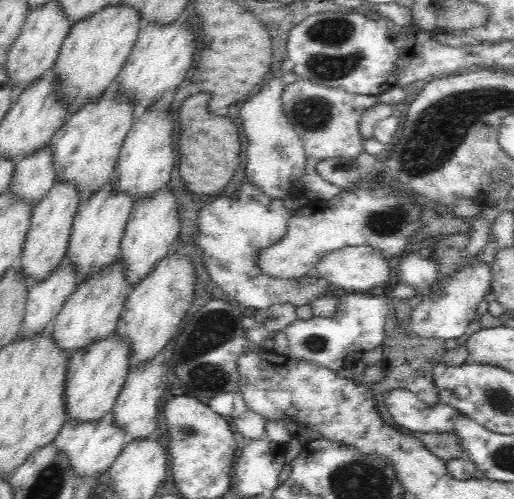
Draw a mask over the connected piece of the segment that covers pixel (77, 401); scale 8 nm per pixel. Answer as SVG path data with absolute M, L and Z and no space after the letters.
M114 332L114 337L108 337L108 339L104 339L104 341L96 341L94 345L90 345L88 349L84 349L84 351L80 351L78 353L74 353L72 357L70 357L67 361L67 368L64 376L64 409L66 421L75 421L76 423L96 423L96 421L100 421L102 417L106 414L111 413L113 405L115 404L116 398L118 397L120 389L122 389L125 381L125 377L129 373L129 351L127 348L127 343L117 337Z

